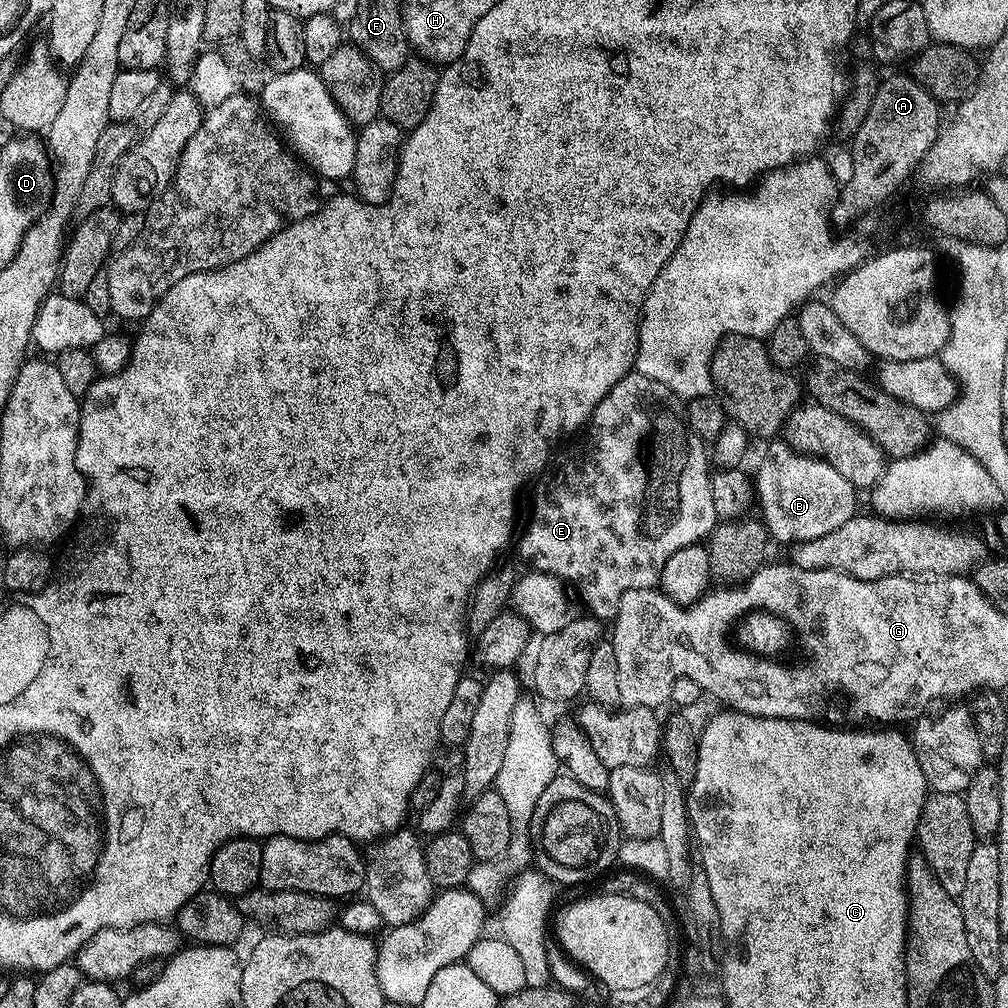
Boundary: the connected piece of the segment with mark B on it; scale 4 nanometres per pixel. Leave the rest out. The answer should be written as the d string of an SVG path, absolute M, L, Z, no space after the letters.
M783 442L769 446L764 461L754 471L754 487L758 512L760 508L759 515L768 529L769 537L773 541L781 540L787 546L822 538L830 534L830 530L838 530L838 526L858 512L858 489L846 482L846 478L842 478L834 466L825 460L803 456Z

